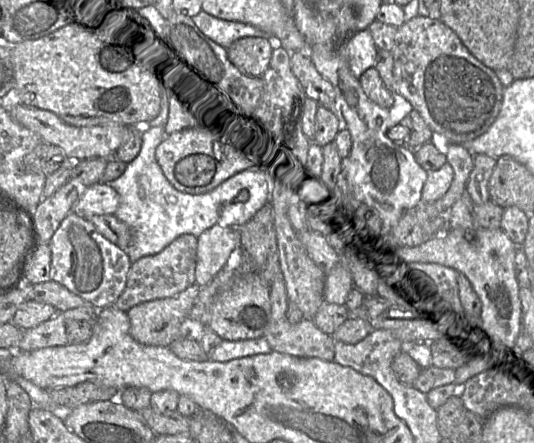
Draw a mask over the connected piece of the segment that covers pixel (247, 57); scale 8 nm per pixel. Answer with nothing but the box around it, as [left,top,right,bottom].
[226,37,273,78]

